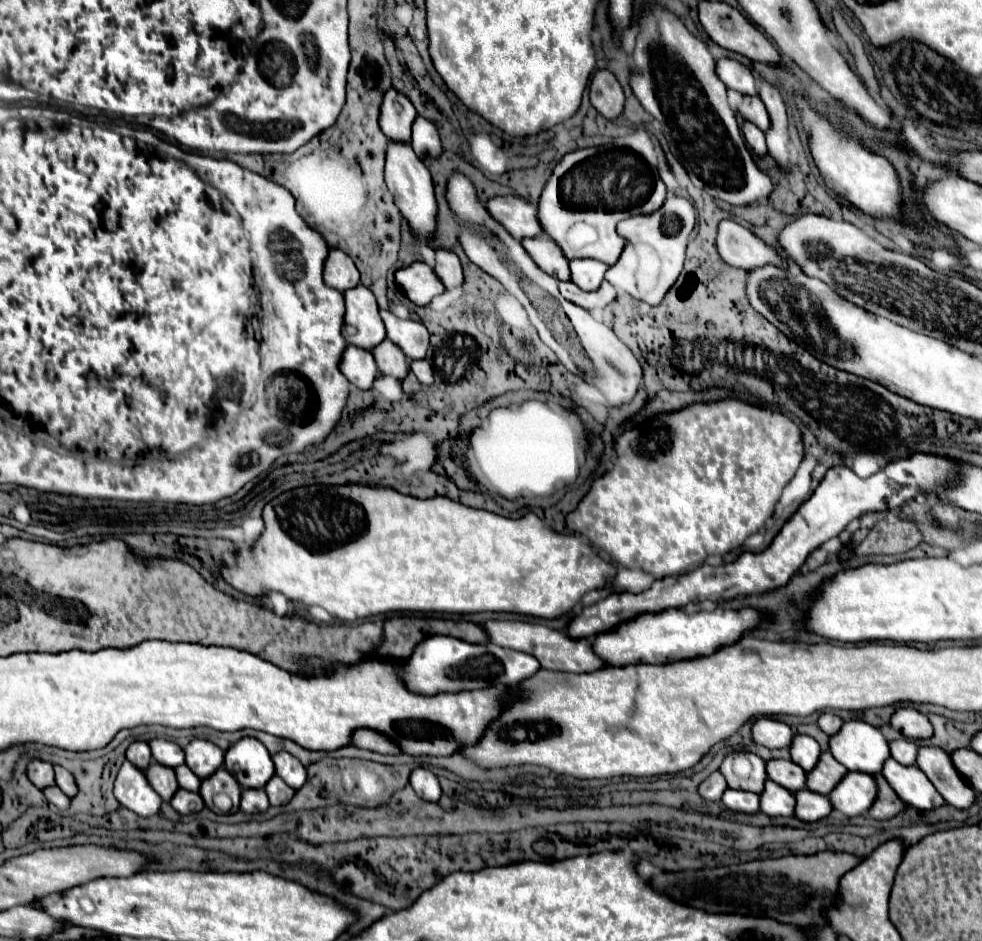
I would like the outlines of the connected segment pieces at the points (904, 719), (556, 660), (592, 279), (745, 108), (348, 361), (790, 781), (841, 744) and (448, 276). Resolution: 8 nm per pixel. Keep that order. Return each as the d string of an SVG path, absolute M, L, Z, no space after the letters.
M898 708L890 718L890 726L912 740L930 738L934 734L930 720L914 708Z
M488 620L482 626L490 642L496 642L496 646L502 646L502 648L526 652L538 658L542 668L548 668L548 670L568 670L568 672L580 674L584 670L598 670L600 666L604 666L604 662L592 652L590 640L586 638L574 640L574 638L564 636L558 630L550 630L542 624L532 624L532 622L522 622L522 620Z
M592 258L570 260L570 272L572 272L570 280L582 290L596 290L604 280L606 270L608 270L608 264L600 260L592 260Z
M744 94L744 96L742 96L742 102L740 102L738 108L736 108L736 112L738 112L744 120L756 124L760 130L764 130L764 132L768 130L770 118L768 118L766 106L764 106L764 102L762 102L760 96L748 96L748 94Z
M346 346L342 360L340 360L340 372L360 390L372 388L372 382L378 374L376 362L368 350Z
M768 760L766 774L772 782L788 788L788 790L802 790L806 782L806 772L796 766L792 760Z
M862 720L844 722L840 732L830 736L830 752L848 770L866 774L880 772L886 758L890 758L886 738Z
M438 250L436 252L436 266L434 266L436 276L440 278L440 282L444 284L446 290L452 288L460 288L464 282L464 274L462 274L462 266L460 260L454 252L450 250Z

